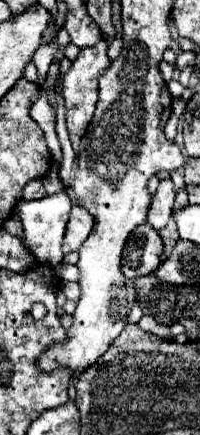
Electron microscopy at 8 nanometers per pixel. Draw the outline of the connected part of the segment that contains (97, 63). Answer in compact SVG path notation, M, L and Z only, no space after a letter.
M100 39L94 47L86 47L80 51L80 55L72 61L70 71L64 75L62 83L60 83L60 93L64 97L64 105L66 105L66 127L70 131L70 141L80 141L80 137L86 133L86 127L94 115L96 109L96 101L98 101L98 77L102 73L102 69L106 69L106 65L110 65L110 57L108 57L108 41Z

